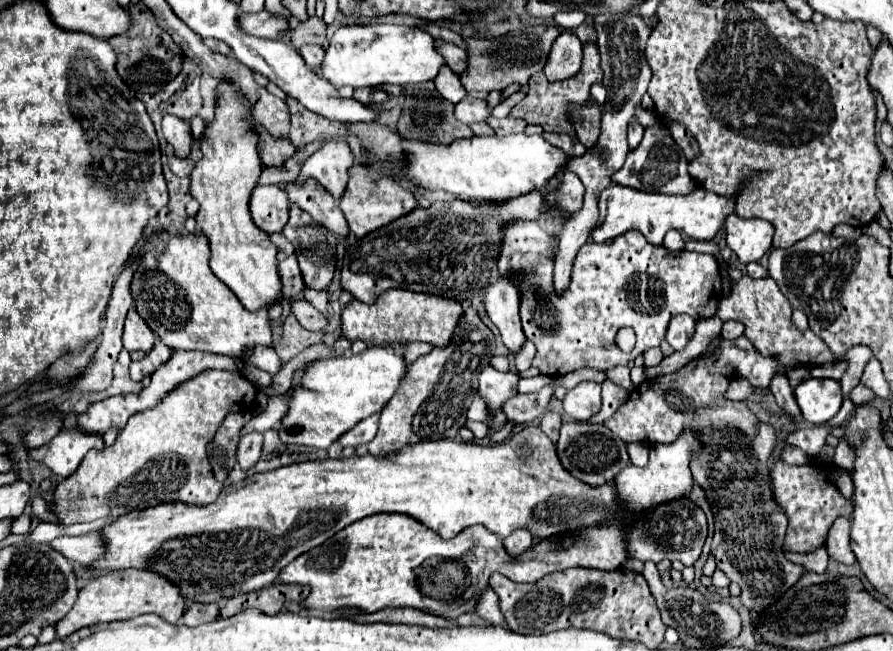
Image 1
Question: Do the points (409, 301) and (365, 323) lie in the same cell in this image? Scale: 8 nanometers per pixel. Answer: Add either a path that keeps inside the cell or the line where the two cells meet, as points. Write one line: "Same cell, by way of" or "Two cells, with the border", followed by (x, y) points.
Same cell, by way of (387, 317)

